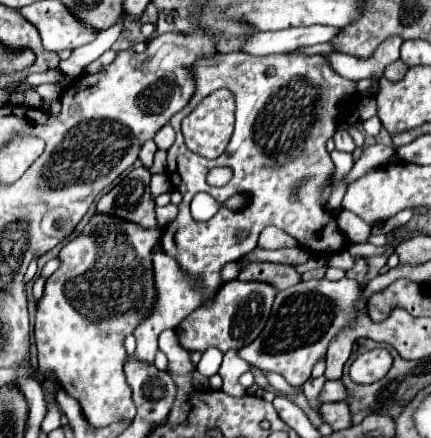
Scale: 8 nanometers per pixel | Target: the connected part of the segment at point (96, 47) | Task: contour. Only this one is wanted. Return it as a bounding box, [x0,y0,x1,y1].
[59,21,123,75]

